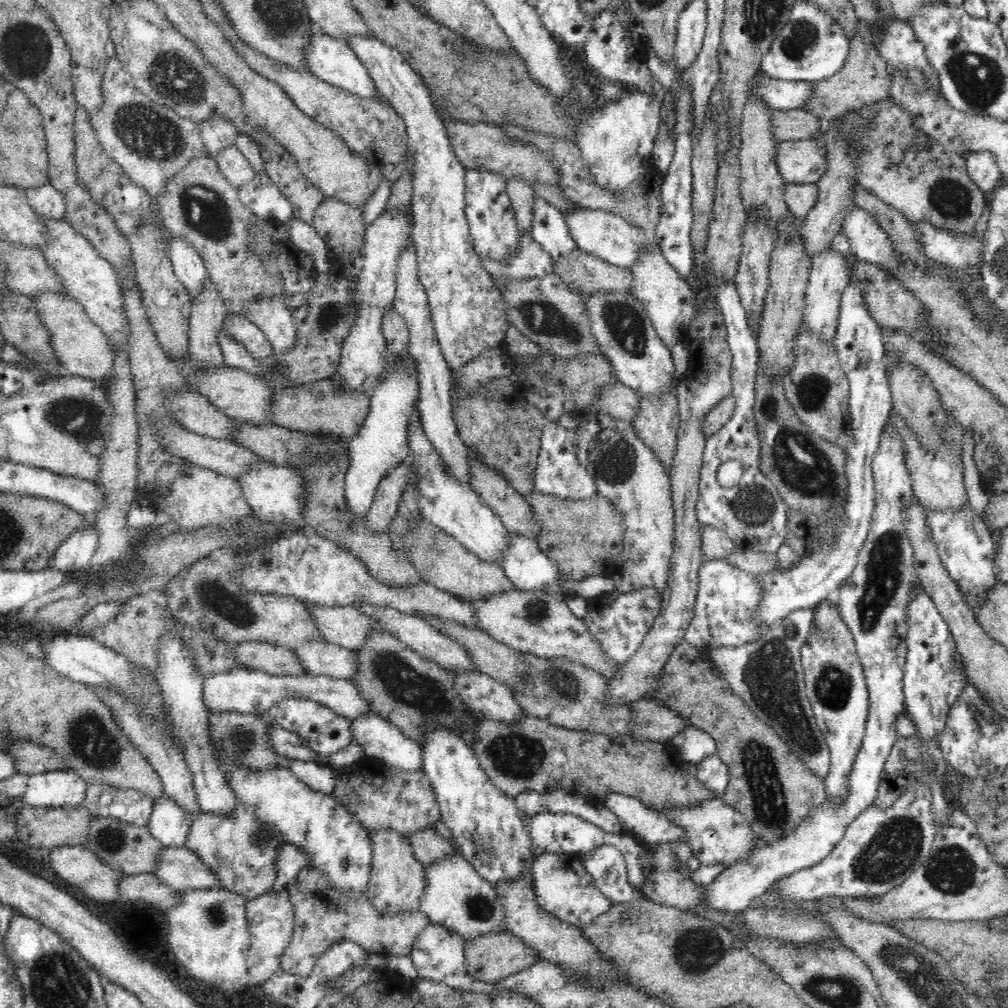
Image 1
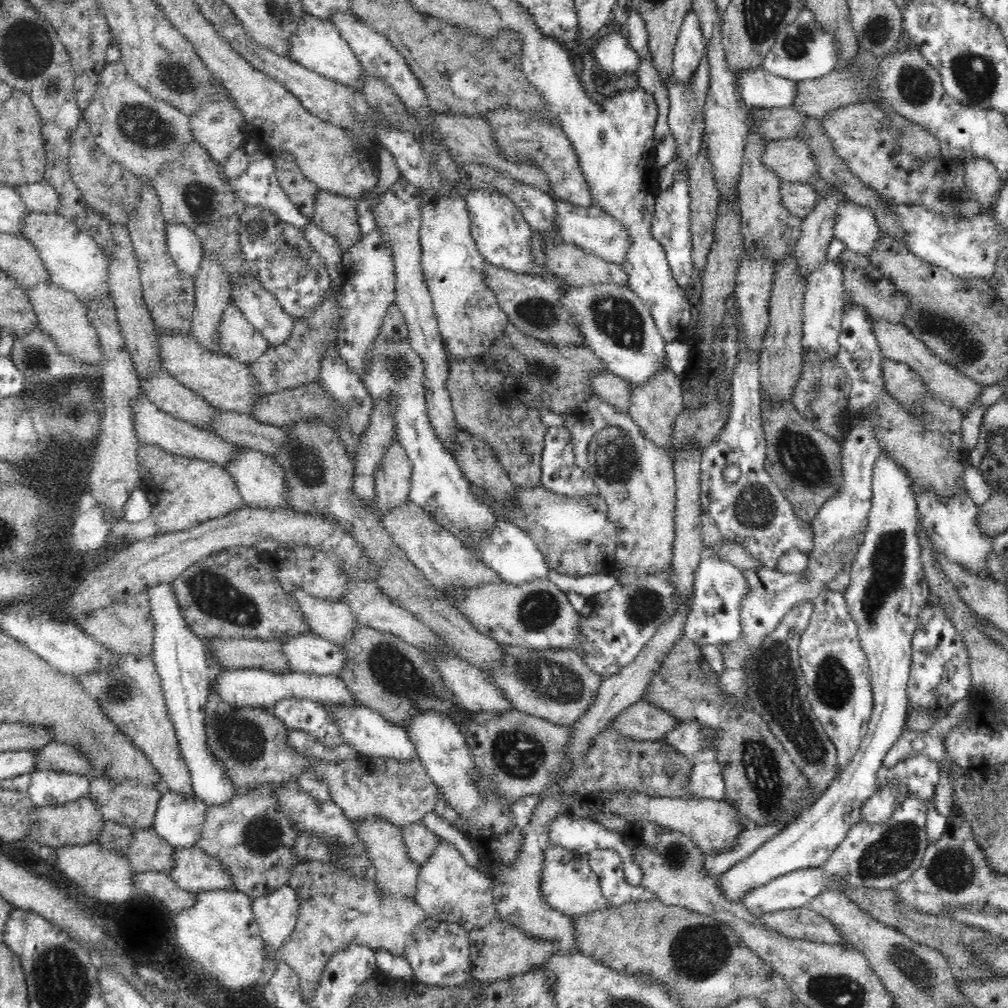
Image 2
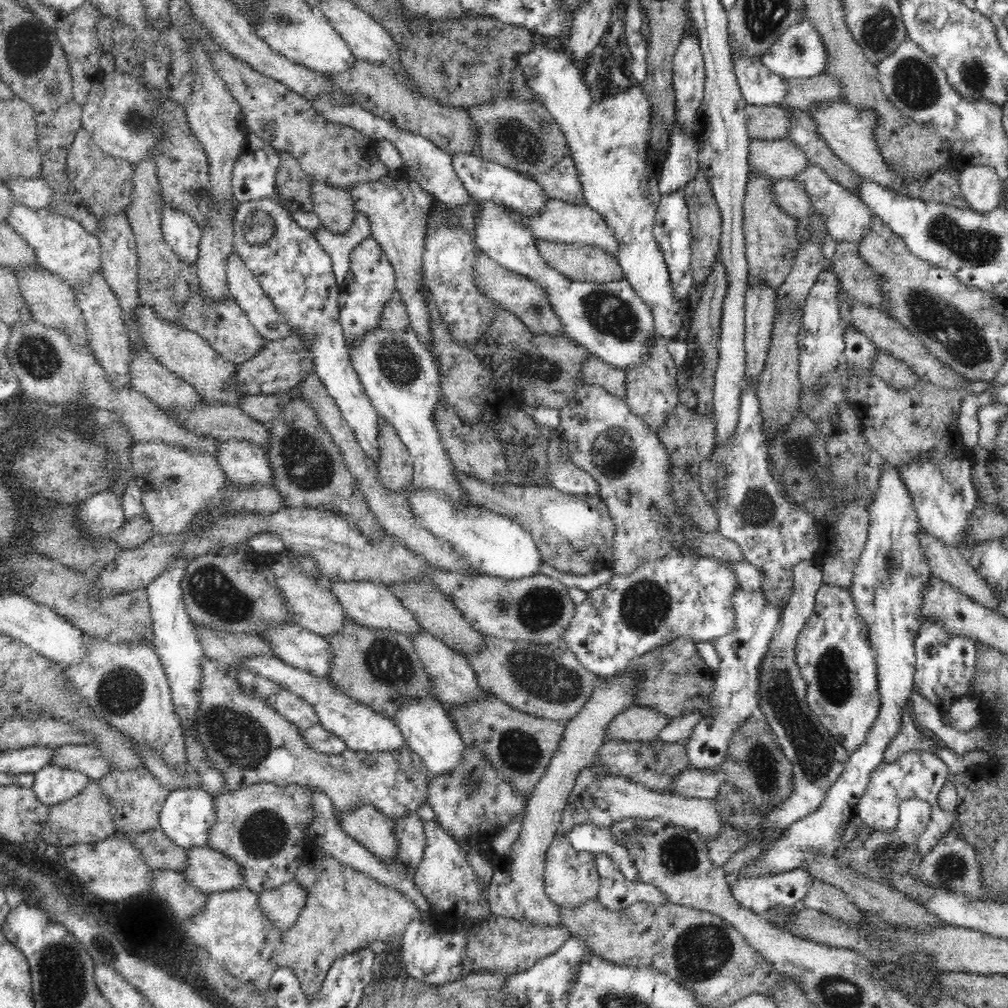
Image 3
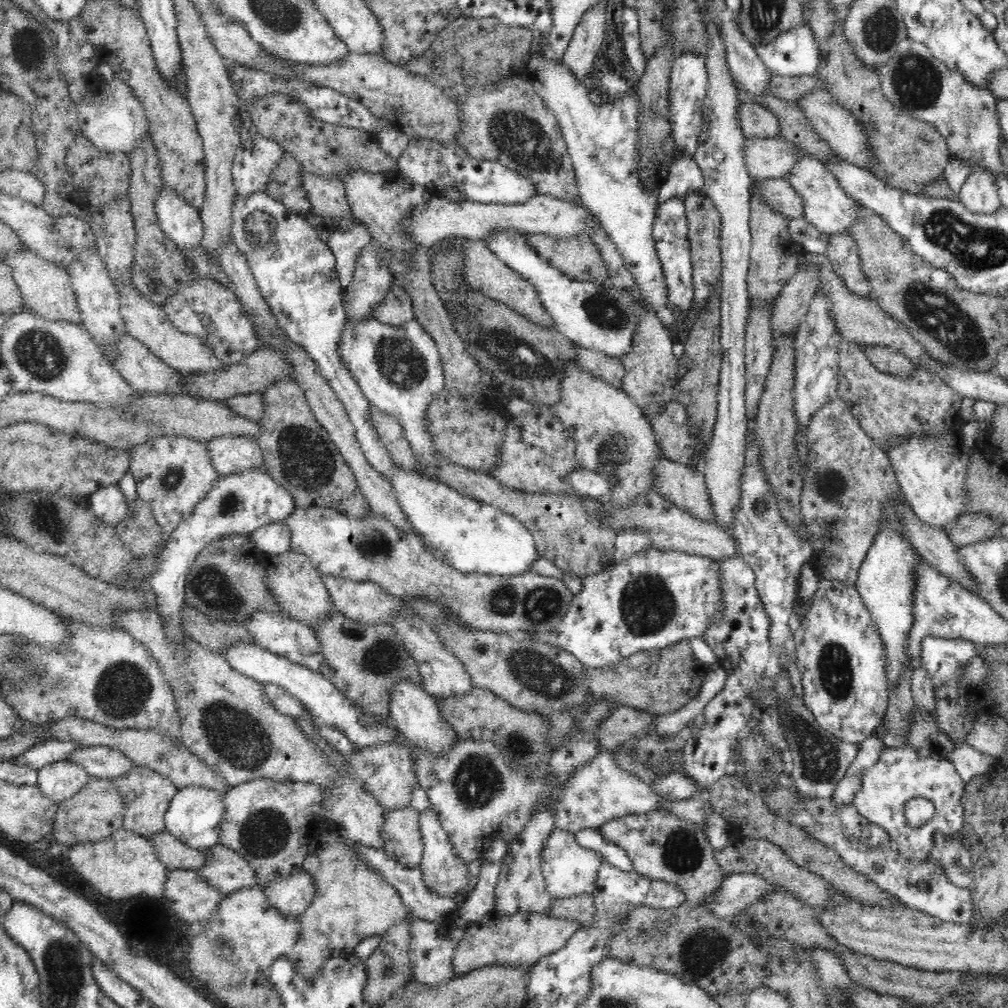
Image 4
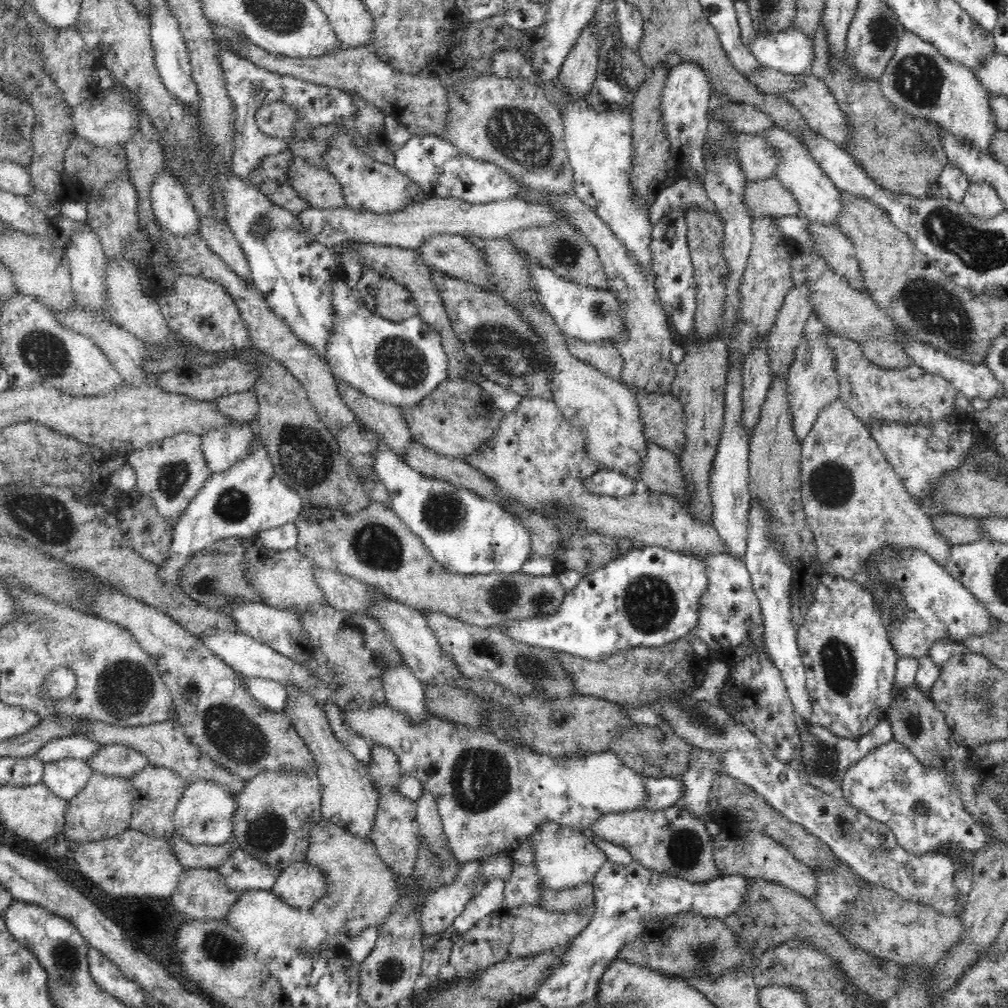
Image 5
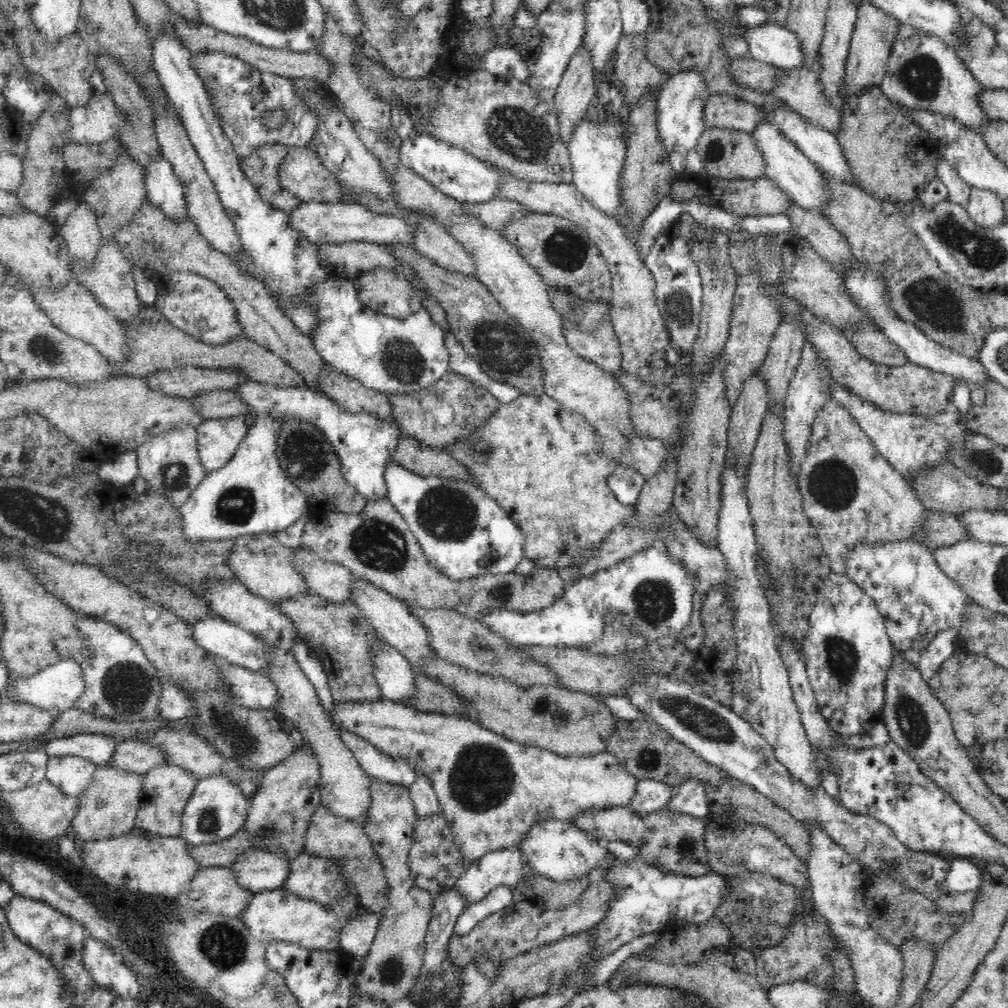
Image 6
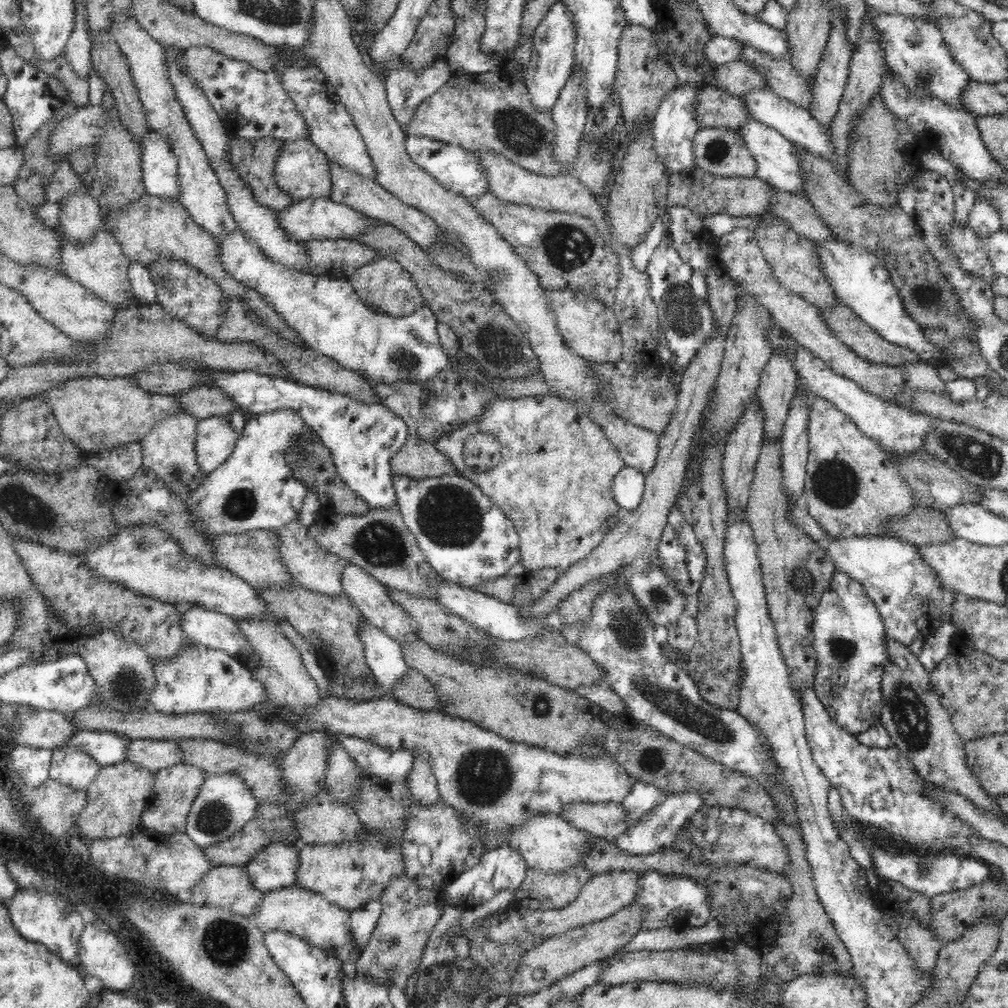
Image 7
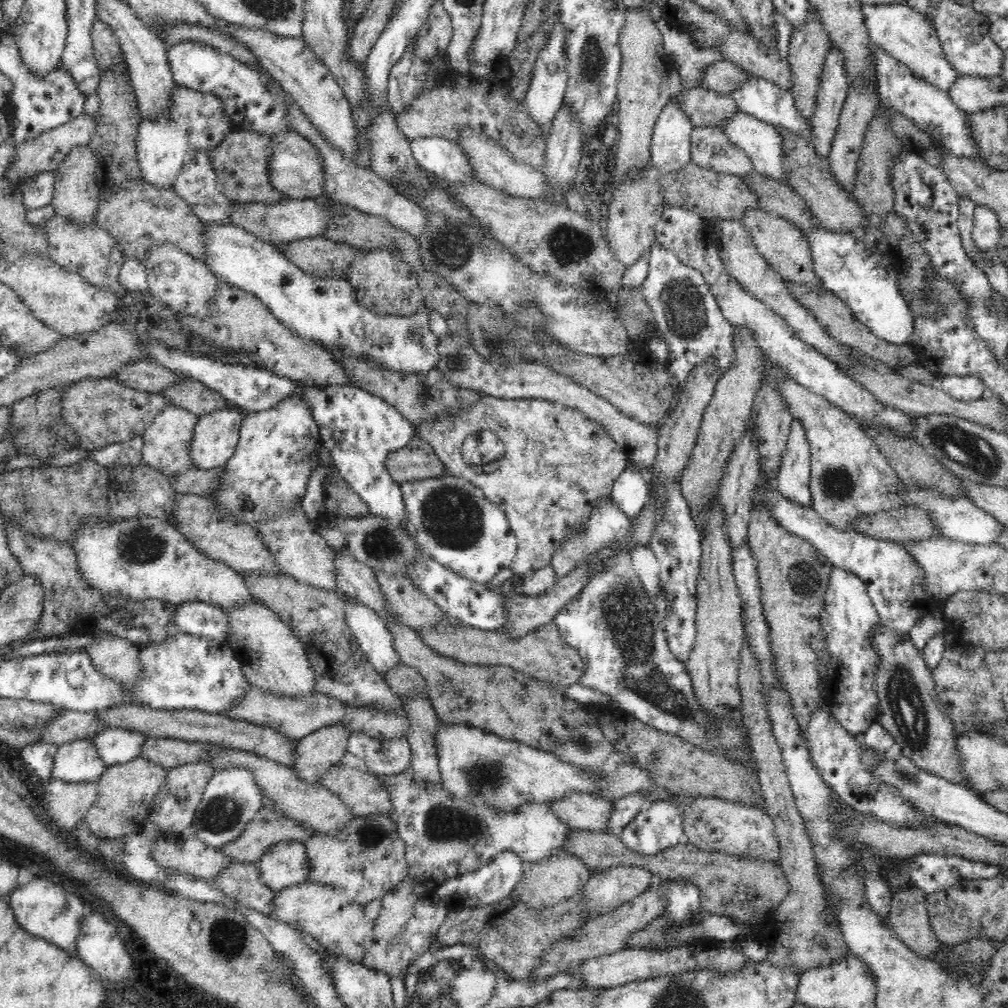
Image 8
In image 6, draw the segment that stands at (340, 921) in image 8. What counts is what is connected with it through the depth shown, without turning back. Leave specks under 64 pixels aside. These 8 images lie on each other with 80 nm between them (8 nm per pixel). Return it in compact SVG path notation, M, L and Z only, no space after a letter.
M283 888L253 894L250 906L238 916L250 929L253 937L266 945L272 942L293 942L312 950L340 951L339 940L342 926L337 916L321 903L298 899Z

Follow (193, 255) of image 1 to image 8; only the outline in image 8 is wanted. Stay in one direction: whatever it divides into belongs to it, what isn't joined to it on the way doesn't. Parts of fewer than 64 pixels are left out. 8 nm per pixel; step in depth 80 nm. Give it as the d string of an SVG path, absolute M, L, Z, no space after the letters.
M177 84L175 90L172 91L172 104L170 104L170 108L164 116L156 116L154 120L151 120L151 118L146 118L146 120L141 118L140 120L138 134L136 134L136 152L141 178L158 189L173 188L175 179L187 156L196 149L198 151L212 151L224 140L228 133L232 132L233 124L234 122L231 122L222 110L220 99L217 96L204 94Z

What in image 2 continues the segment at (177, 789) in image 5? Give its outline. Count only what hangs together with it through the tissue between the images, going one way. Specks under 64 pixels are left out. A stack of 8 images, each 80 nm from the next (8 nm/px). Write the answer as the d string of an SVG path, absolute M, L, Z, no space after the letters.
M96 777L91 778L87 796L94 800L94 805L98 807L99 813L103 814L104 820L116 822L121 826L128 826L133 829L142 829L153 828L154 817L162 793L158 791L157 787L154 787L154 784L146 786L146 784L135 783L135 780L130 779L118 783L118 781L114 781L114 778Z

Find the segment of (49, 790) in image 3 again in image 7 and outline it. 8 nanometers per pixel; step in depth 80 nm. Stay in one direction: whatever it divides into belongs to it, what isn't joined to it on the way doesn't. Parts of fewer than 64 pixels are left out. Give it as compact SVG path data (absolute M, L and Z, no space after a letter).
M57 747L53 749L49 779L70 787L72 791L87 791L101 768L87 752Z

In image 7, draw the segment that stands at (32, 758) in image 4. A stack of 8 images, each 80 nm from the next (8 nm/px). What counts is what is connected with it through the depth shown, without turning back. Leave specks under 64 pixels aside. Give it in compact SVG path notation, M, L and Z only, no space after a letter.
M80 730L65 740L59 748L77 748L87 752L102 767L126 761L126 751L132 738L118 736L113 732Z

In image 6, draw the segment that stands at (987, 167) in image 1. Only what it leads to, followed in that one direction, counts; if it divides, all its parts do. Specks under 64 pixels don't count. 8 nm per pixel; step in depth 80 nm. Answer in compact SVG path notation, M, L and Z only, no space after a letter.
M971 187L966 207L970 218L976 222L976 225L984 228L996 226L1004 219L1002 199L991 190Z

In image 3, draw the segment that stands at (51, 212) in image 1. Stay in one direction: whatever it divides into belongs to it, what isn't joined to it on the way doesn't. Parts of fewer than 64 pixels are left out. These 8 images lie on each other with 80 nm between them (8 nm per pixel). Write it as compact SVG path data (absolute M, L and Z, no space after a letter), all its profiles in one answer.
M40 176L38 178L12 178L6 185L10 187L10 193L15 202L19 202L32 210L48 209L52 200L50 185Z

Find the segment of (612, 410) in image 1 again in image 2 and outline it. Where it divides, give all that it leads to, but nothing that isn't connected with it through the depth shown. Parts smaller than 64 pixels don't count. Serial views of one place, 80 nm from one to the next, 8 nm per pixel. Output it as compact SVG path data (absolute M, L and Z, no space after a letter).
M606 370L606 372L596 372L592 376L592 390L602 400L622 413L629 413L630 398L632 391L631 384L618 375Z

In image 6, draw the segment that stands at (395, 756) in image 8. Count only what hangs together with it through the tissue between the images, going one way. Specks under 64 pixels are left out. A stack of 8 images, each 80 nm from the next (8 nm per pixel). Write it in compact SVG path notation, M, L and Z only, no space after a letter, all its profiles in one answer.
M340 729L339 733L344 744L354 753L357 762L370 778L380 779L408 790L414 785L417 774L410 767L410 761L384 754L372 743L346 729Z

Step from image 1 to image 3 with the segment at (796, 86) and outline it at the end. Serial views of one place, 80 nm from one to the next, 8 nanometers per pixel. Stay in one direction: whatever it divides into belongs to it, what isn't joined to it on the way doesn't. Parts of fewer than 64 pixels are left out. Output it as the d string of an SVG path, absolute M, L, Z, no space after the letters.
M732 52L734 72L737 76L737 82L741 89L742 96L747 104L755 104L756 106L772 106L783 105L784 96L787 92L787 83L779 74L772 72L758 60L757 62L750 58L747 54L741 52Z

